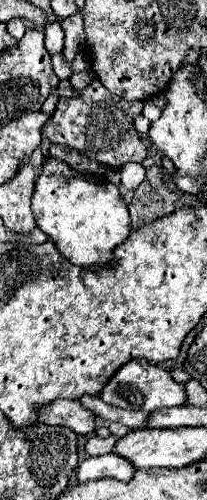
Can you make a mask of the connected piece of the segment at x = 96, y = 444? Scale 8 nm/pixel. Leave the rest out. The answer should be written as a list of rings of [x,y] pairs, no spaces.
[[[90,437],[88,443],[86,443],[86,451],[88,455],[104,455],[104,453],[112,453],[114,451],[114,443],[116,443],[116,437],[108,437],[108,439],[100,439],[100,437]]]

